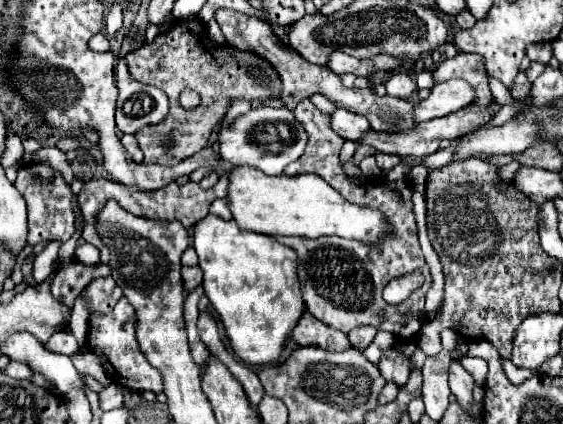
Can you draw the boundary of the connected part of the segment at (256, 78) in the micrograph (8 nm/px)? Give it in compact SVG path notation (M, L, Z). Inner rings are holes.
M197 18L187 22L175 22L175 26L159 34L153 42L143 44L141 48L125 56L129 74L141 82L161 88L169 96L169 114L161 124L141 128L135 138L143 150L143 164L175 164L181 162L199 148L205 148L213 128L227 114L229 102L233 98L269 102L281 96L281 80L265 60L249 56L247 52L237 52L235 48L215 48L209 40L209 34ZM183 88L197 90L201 94L201 106L187 112L179 106L179 94Z

